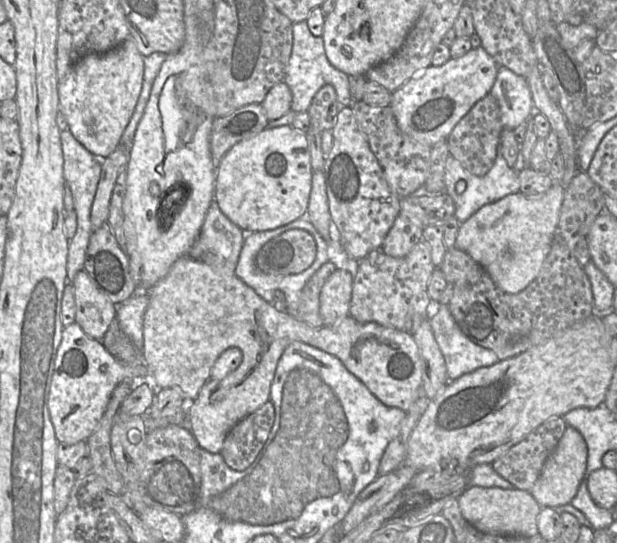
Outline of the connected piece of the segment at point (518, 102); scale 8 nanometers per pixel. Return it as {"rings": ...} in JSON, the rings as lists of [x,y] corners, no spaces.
{"rings":[[[499,66],[496,80],[489,93],[499,104],[503,130],[513,130],[534,113],[532,94],[526,77]]]}

